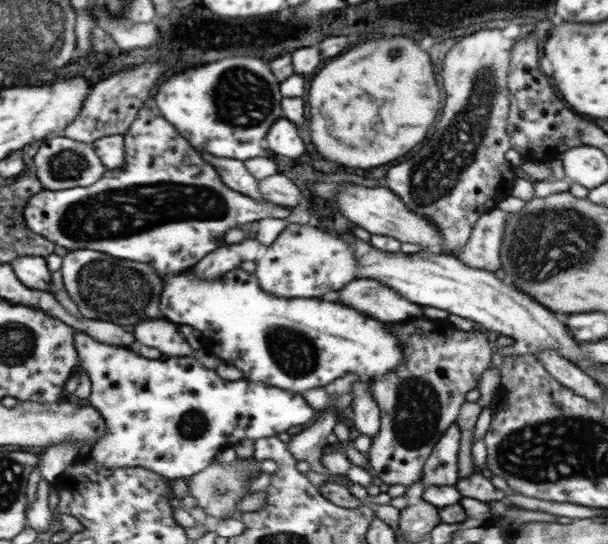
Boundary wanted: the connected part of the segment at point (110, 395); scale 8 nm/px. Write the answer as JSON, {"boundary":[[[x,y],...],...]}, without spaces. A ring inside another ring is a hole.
{"boundary":[[[80,331],[76,334],[76,344],[80,353],[80,356],[82,357],[82,367],[81,369],[85,370],[89,377],[91,377],[91,381],[93,383],[93,390],[89,397],[91,405],[95,406],[96,408],[99,408],[99,413],[102,414],[104,417],[104,420],[106,421],[107,425],[107,434],[101,438],[101,440],[94,446],[94,449],[91,450],[90,455],[92,456],[92,459],[94,459],[99,465],[102,465],[103,467],[111,467],[111,468],[119,468],[119,467],[144,467],[145,469],[151,469],[154,470],[155,473],[162,474],[163,477],[167,477],[170,479],[180,478],[180,477],[192,477],[192,475],[195,475],[196,473],[202,472],[208,465],[211,465],[216,459],[215,456],[217,453],[219,453],[220,449],[225,449],[225,447],[233,446],[236,443],[239,443],[239,441],[243,441],[245,439],[250,440],[262,440],[263,437],[274,437],[277,436],[280,433],[287,432],[291,427],[299,426],[303,423],[307,423],[307,421],[315,421],[315,417],[317,417],[317,414],[321,413],[321,410],[319,412],[315,411],[307,402],[306,399],[302,396],[302,394],[291,392],[286,389],[279,389],[275,386],[268,386],[264,383],[255,383],[249,380],[241,379],[241,380],[235,380],[235,381],[228,381],[222,379],[220,376],[217,375],[216,370],[209,370],[205,365],[203,365],[202,362],[198,360],[198,358],[193,356],[187,356],[187,357],[166,357],[165,359],[147,359],[146,357],[141,357],[140,355],[137,355],[134,351],[129,350],[127,347],[124,346],[116,346],[116,345],[107,345],[106,342],[101,342],[98,339],[95,339],[90,333],[87,333],[85,331]]]}

